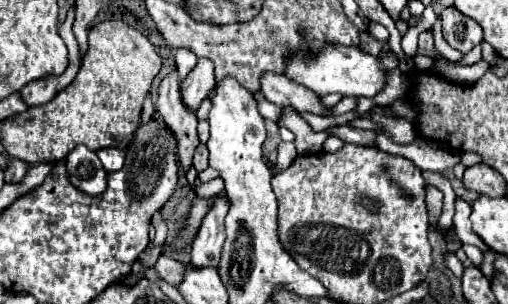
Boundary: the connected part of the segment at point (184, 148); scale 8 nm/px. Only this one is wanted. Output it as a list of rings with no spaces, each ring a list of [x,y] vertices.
[[[173,70],[167,78],[163,78],[159,86],[159,98],[157,98],[157,110],[163,116],[165,124],[177,138],[177,158],[179,166],[187,174],[191,168],[193,152],[199,144],[197,138],[197,116],[189,114],[185,110],[185,104],[179,98],[179,74]]]

